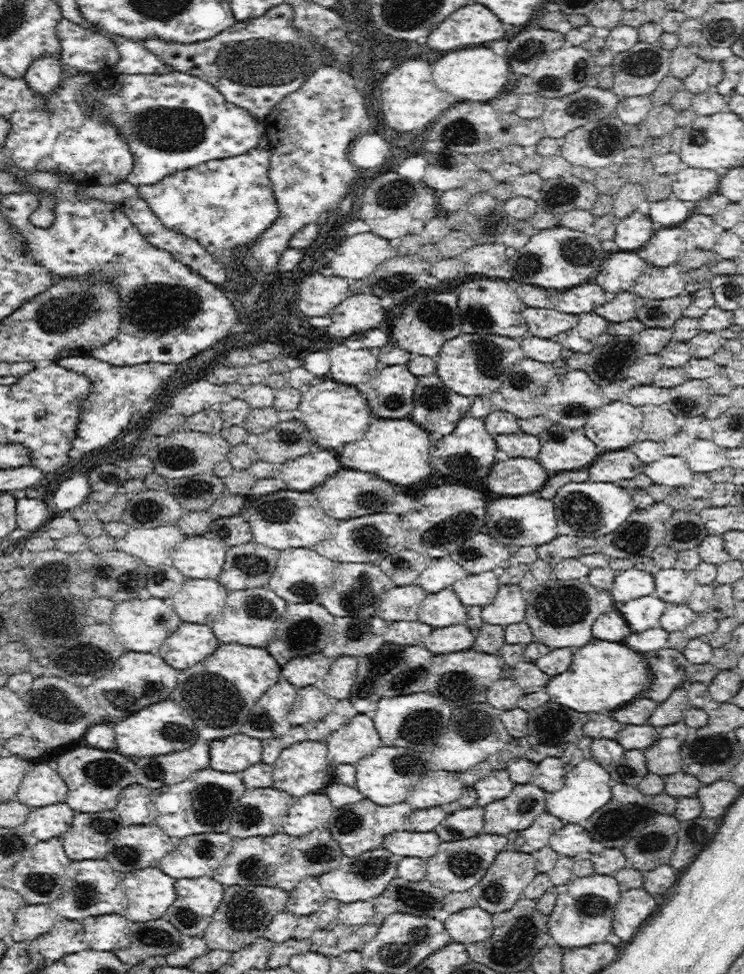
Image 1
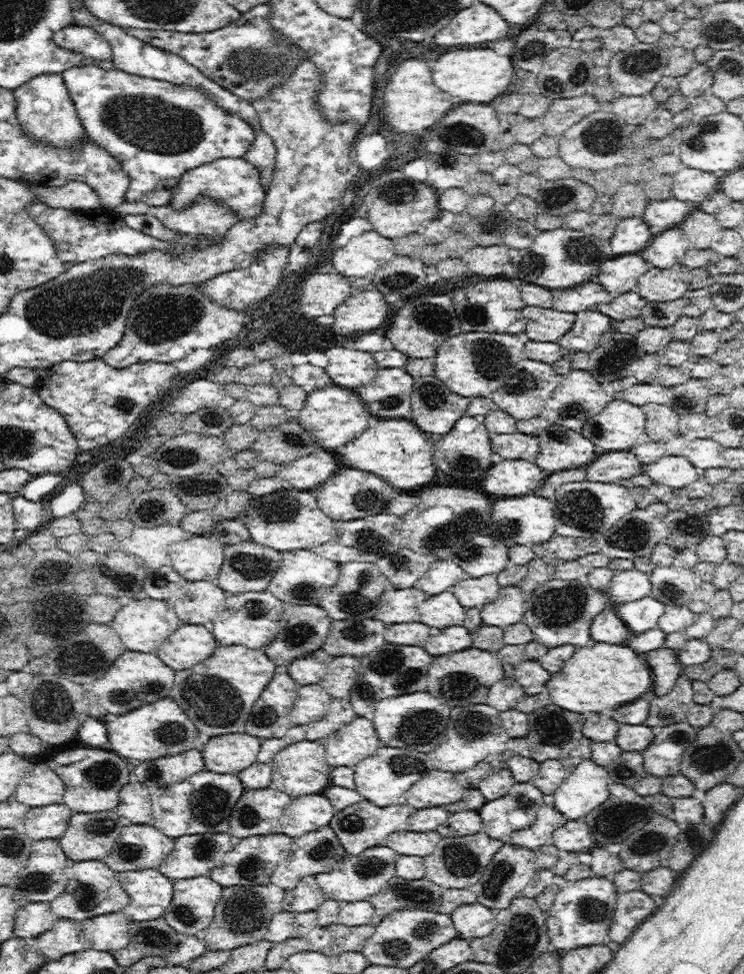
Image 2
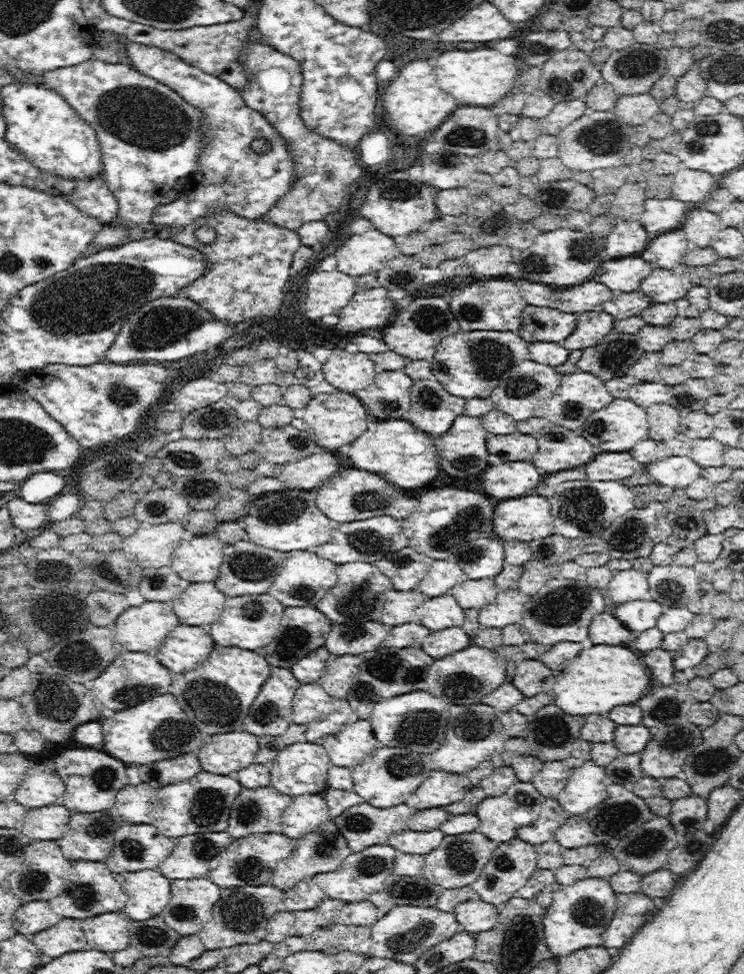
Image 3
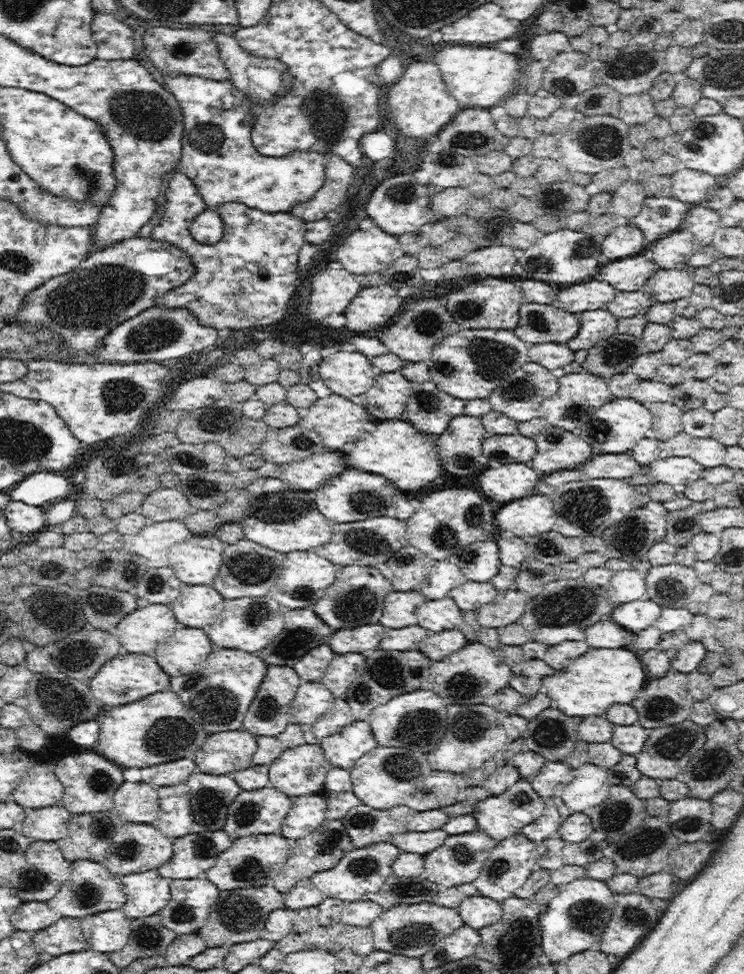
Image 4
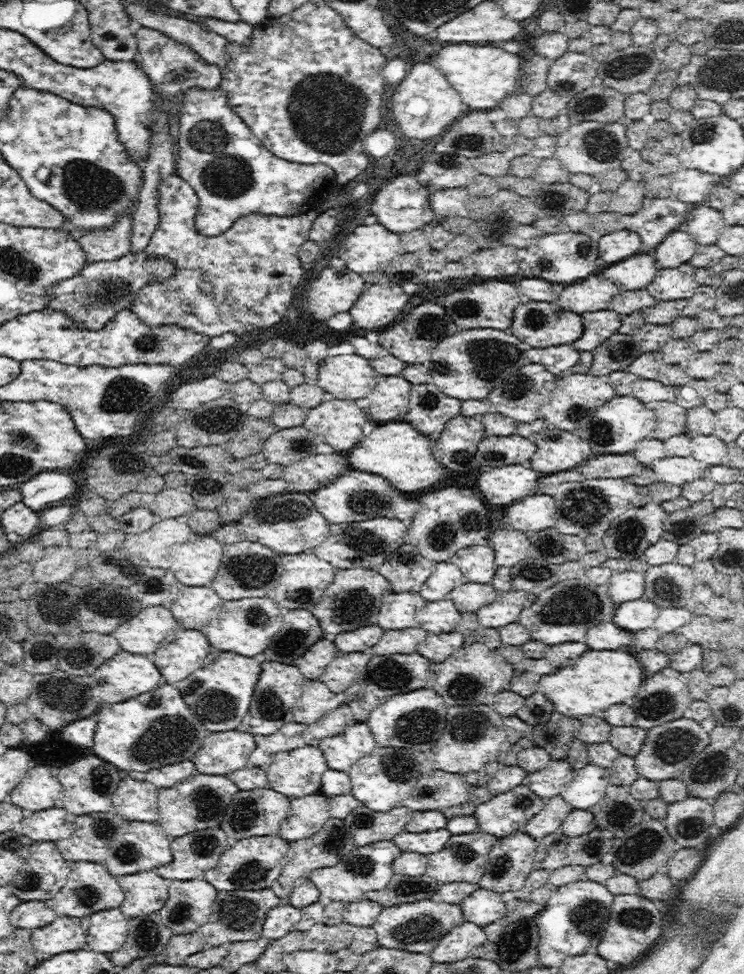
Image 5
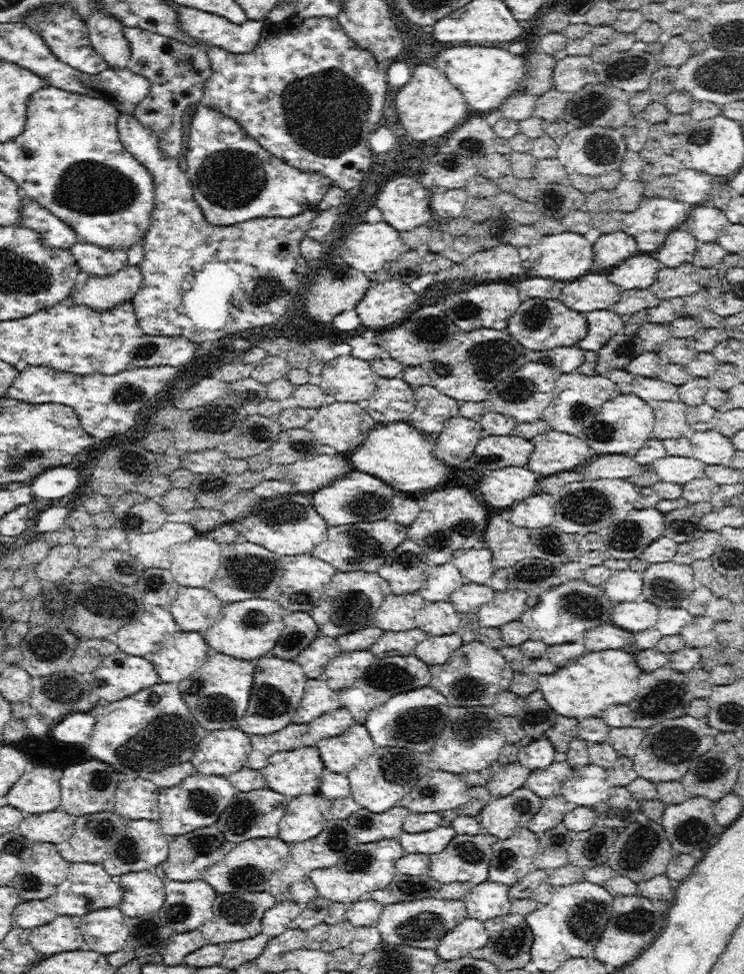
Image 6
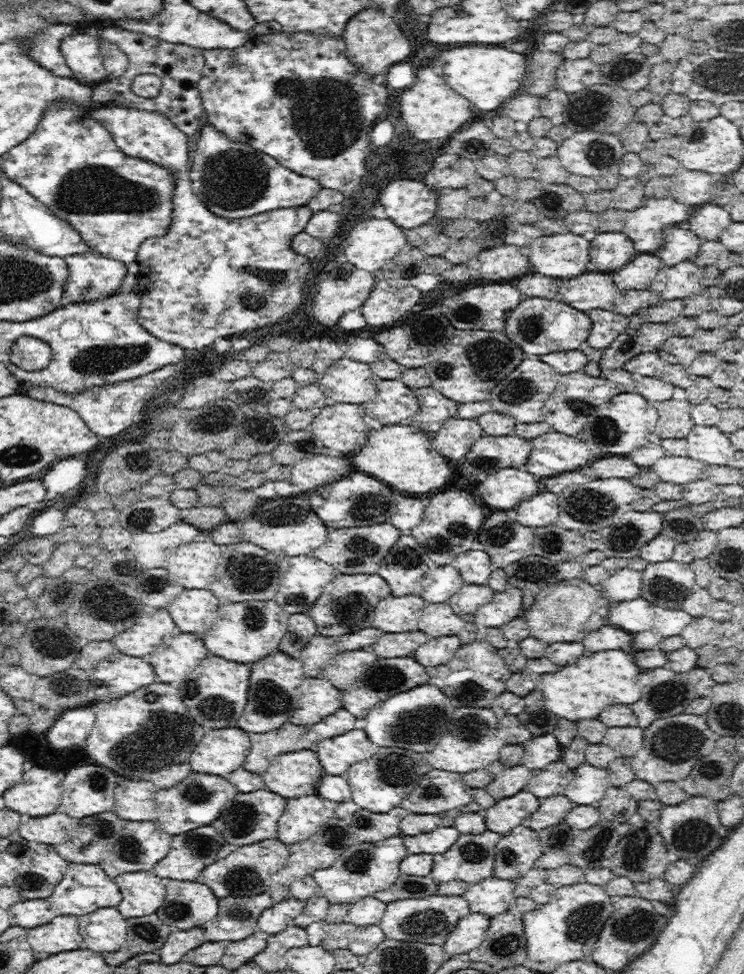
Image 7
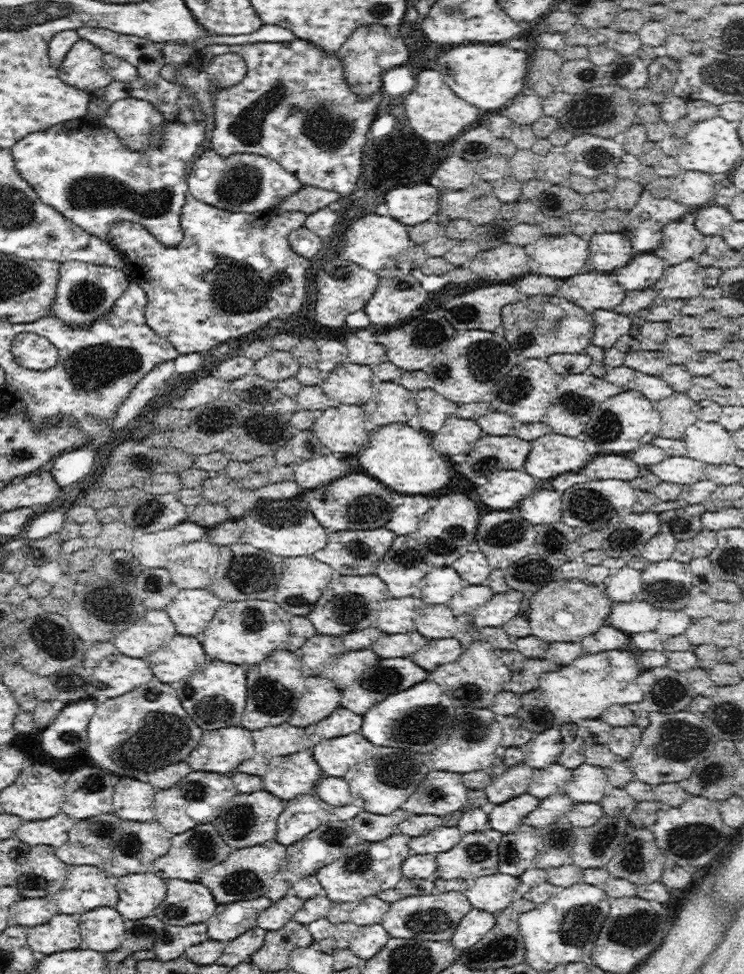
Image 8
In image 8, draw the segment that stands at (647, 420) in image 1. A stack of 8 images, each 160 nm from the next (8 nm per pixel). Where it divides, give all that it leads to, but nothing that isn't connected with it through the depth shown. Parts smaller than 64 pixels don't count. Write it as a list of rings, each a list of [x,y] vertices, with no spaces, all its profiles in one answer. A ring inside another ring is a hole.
[[[674,391],[668,398],[658,402],[658,410],[661,416],[661,428],[658,435],[664,438],[682,439],[685,430],[698,419],[692,412],[695,402],[686,396]]]

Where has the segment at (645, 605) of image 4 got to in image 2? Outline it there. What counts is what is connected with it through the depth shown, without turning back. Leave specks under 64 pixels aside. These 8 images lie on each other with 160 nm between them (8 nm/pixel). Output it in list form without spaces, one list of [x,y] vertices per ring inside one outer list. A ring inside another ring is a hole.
[[[646,596],[633,602],[626,602],[614,606],[618,617],[626,623],[631,633],[641,633],[659,626],[659,619],[664,615],[666,606]]]

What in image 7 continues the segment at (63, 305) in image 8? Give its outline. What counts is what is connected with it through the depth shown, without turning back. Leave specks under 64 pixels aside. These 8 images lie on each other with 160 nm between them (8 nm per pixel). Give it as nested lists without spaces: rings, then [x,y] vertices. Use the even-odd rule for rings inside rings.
[[[88,250],[64,258],[69,275],[64,289],[64,302],[94,302],[118,292],[127,274],[127,265]]]

